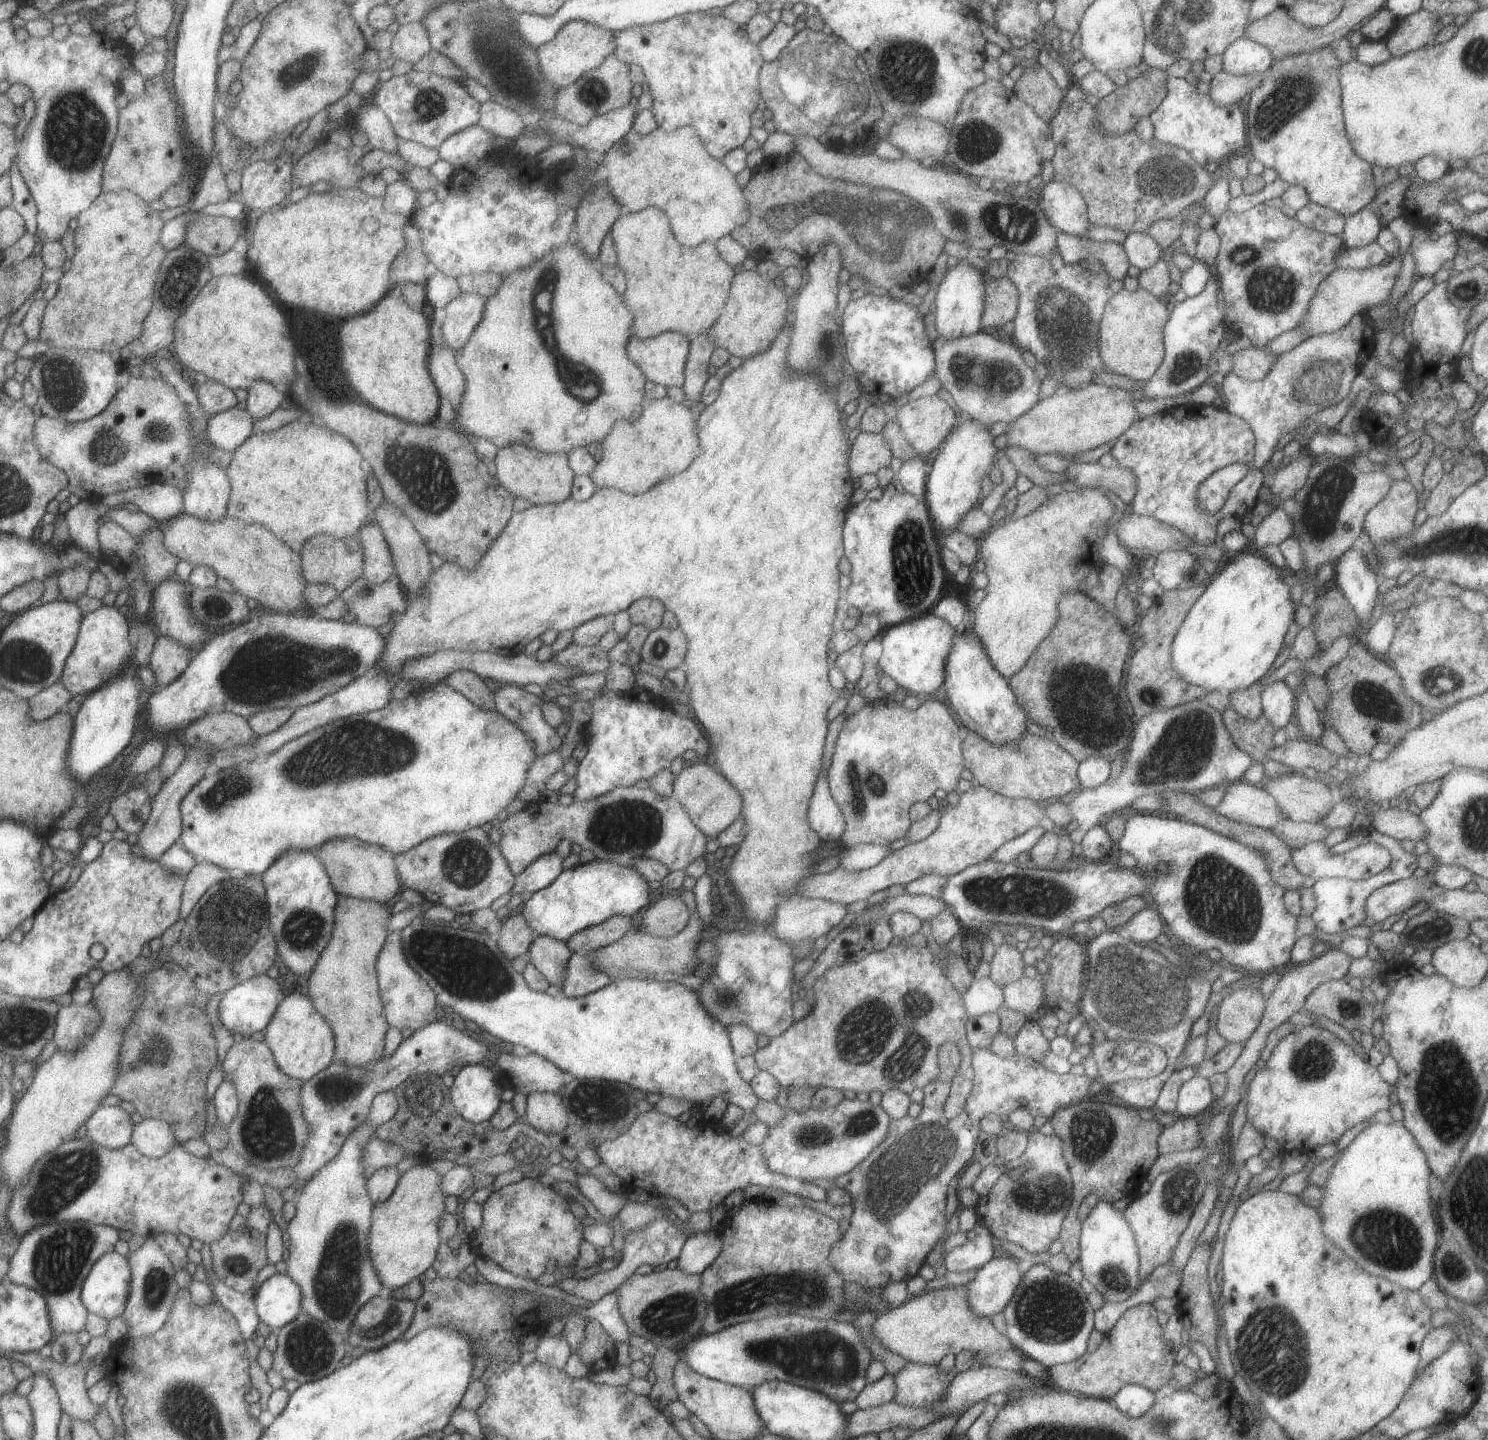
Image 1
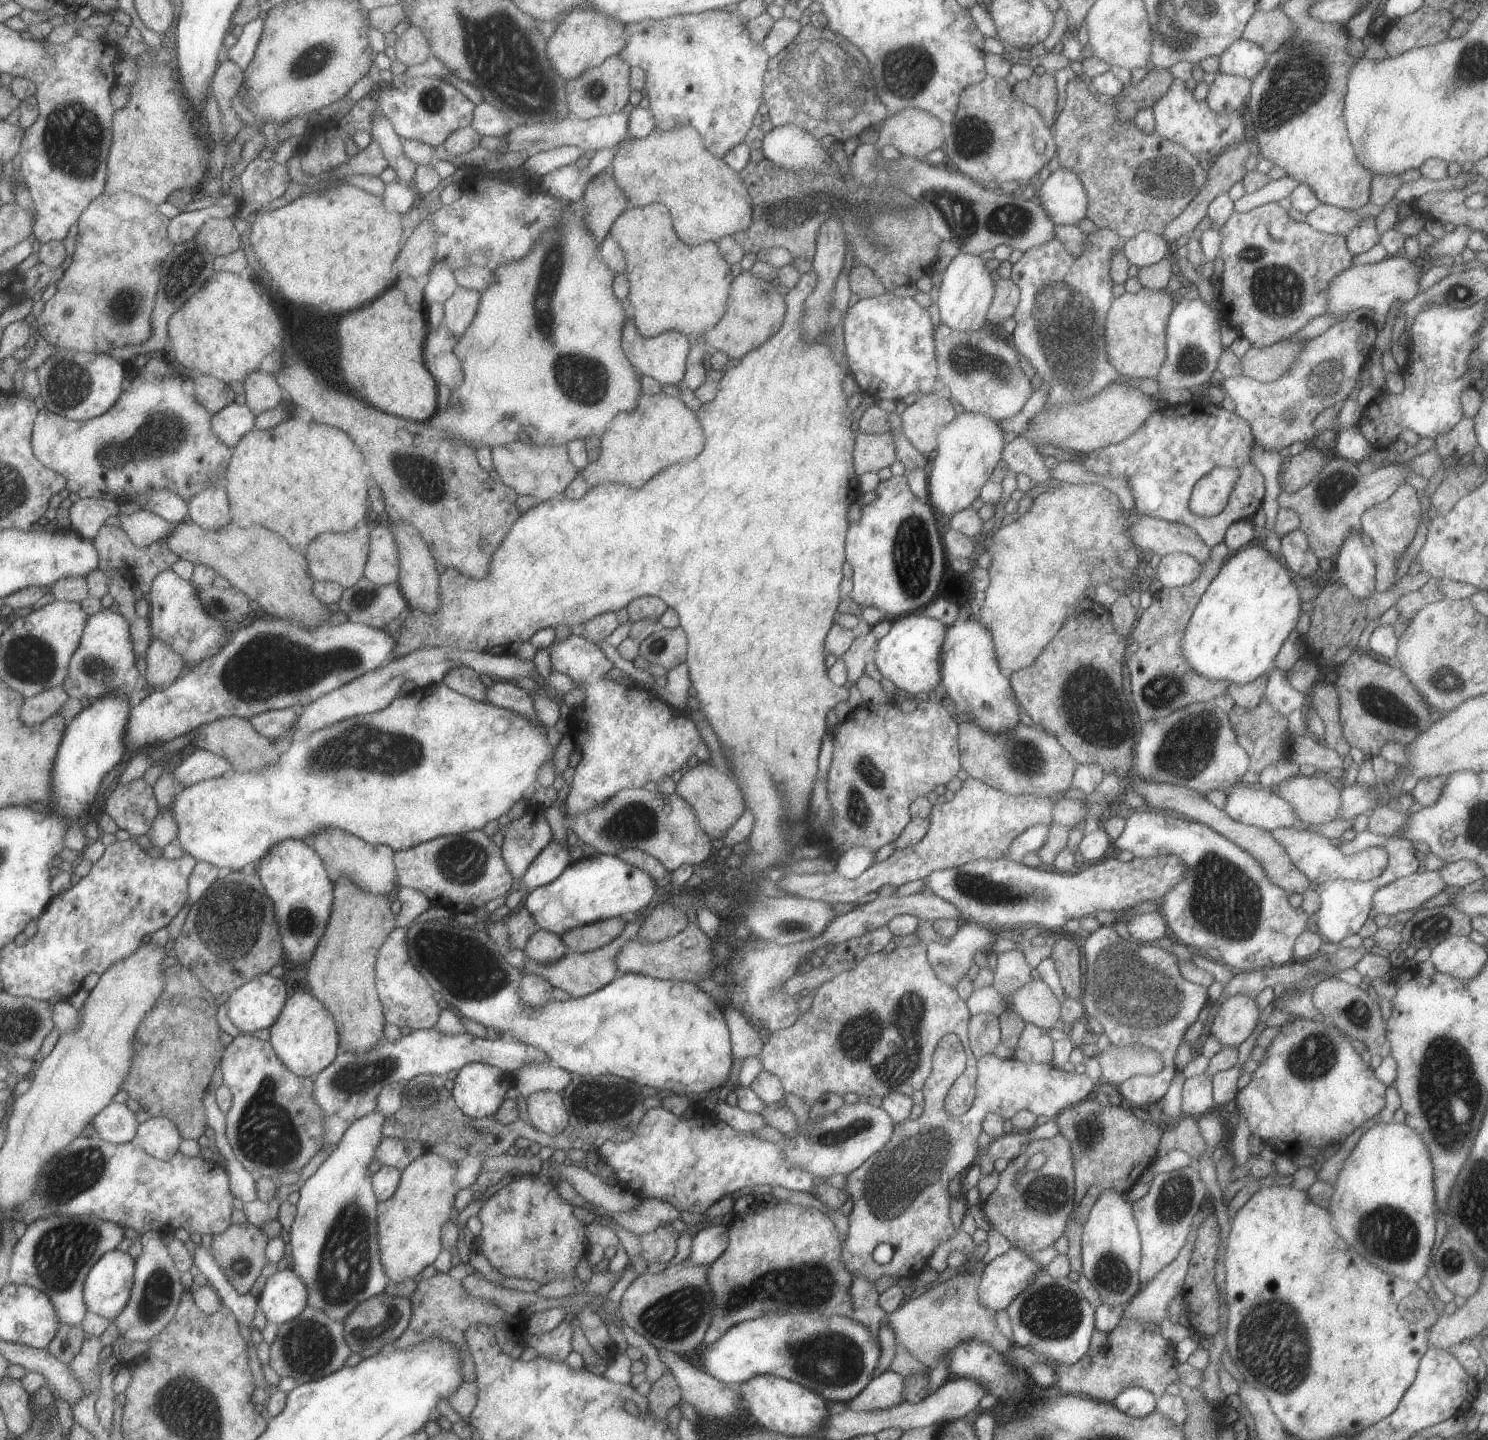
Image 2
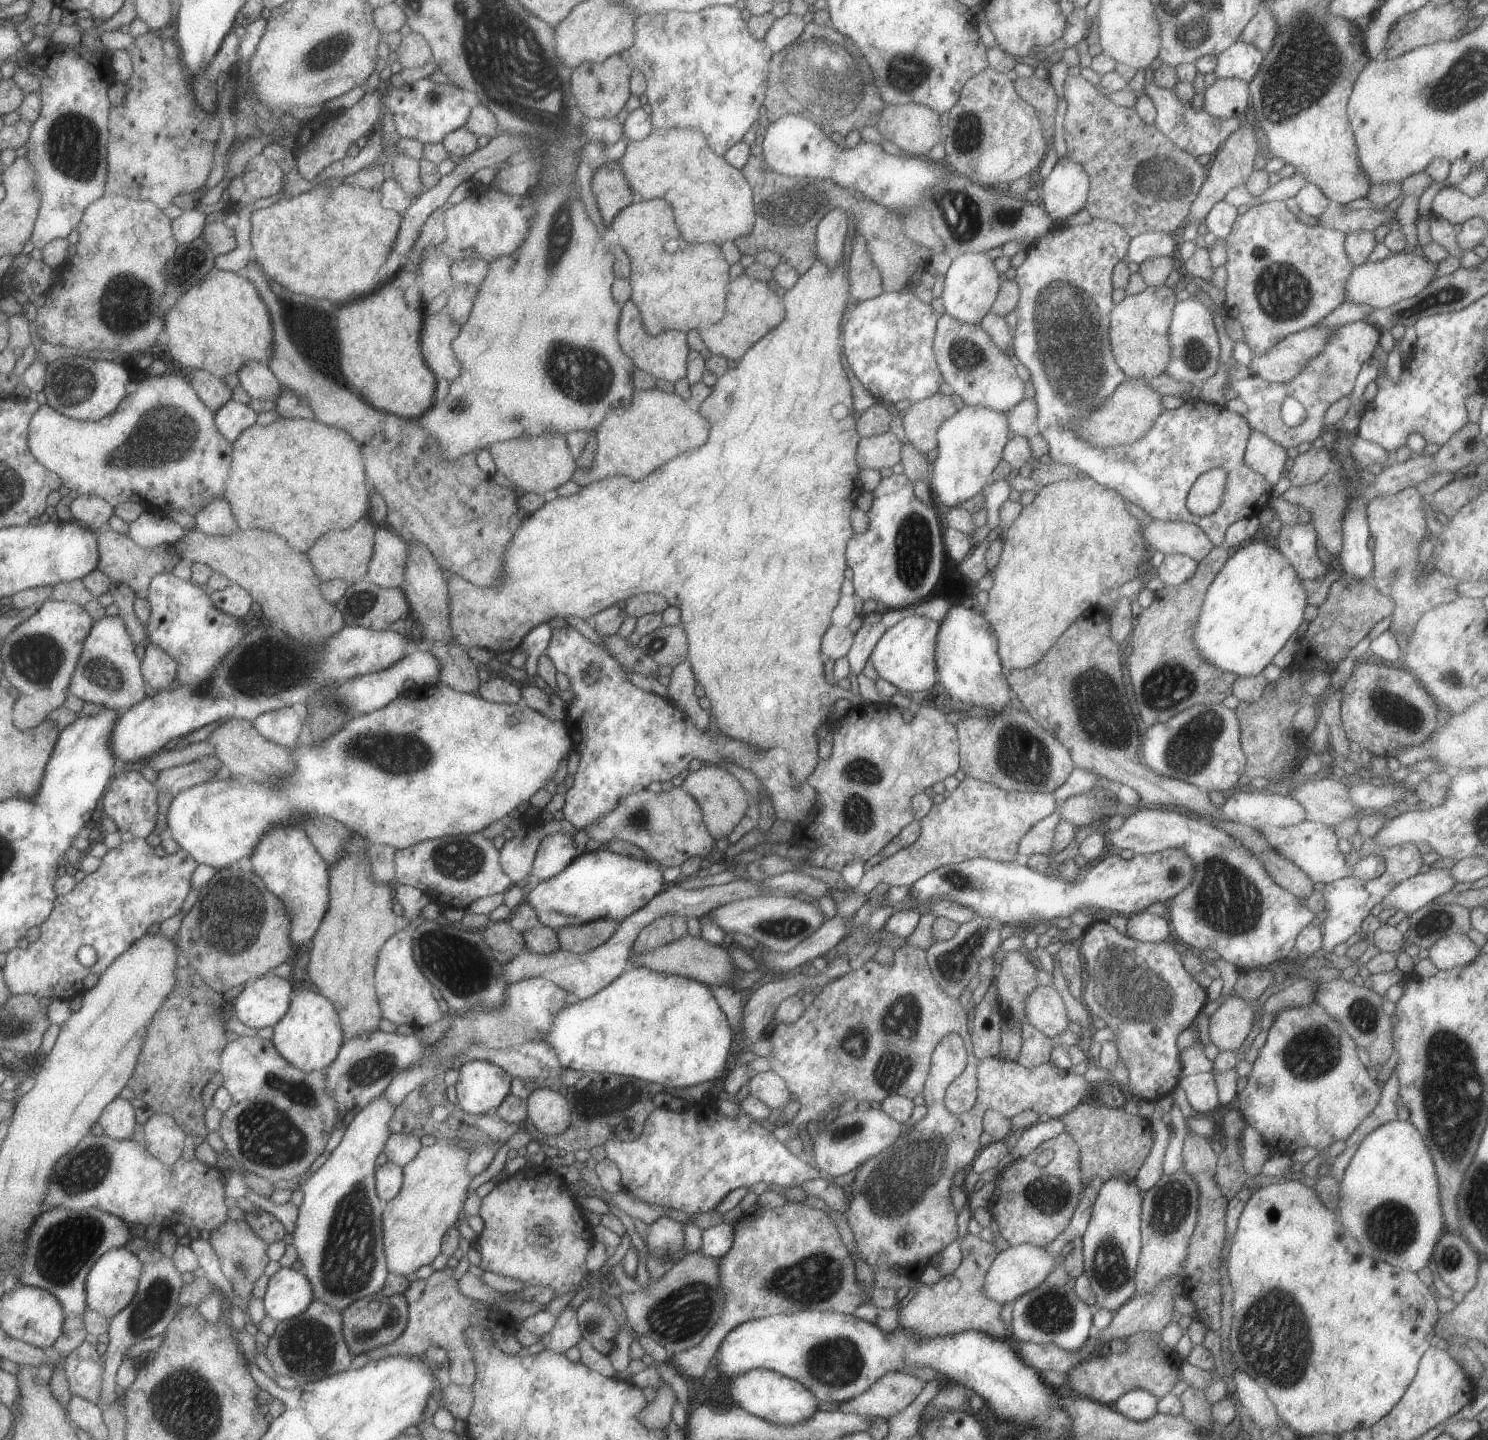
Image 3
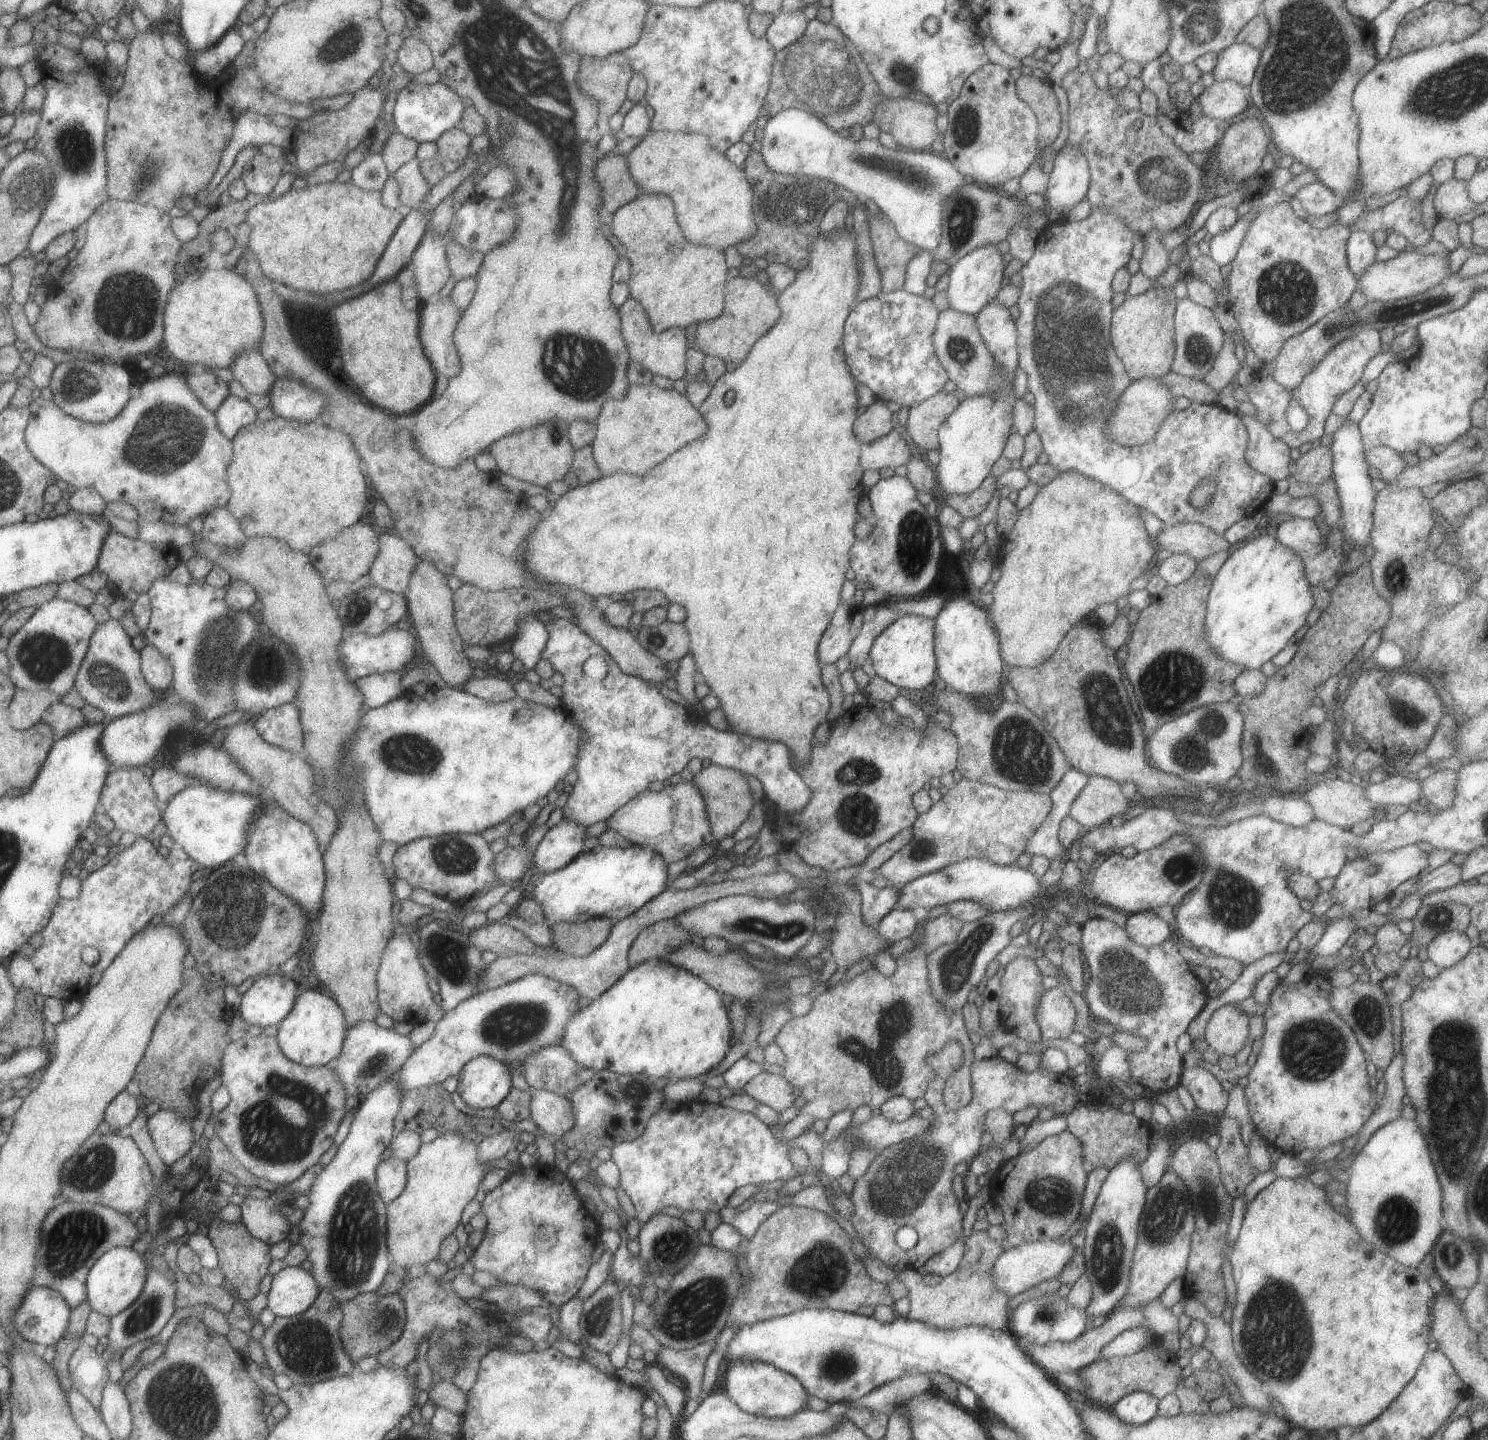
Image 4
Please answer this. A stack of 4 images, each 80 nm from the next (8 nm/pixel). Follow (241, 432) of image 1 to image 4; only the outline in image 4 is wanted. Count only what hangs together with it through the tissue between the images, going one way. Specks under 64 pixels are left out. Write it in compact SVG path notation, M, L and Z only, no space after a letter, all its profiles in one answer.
M233 393L215 411L218 423L227 438L233 440L235 435L247 425L257 420L257 408L247 399L236 397Z

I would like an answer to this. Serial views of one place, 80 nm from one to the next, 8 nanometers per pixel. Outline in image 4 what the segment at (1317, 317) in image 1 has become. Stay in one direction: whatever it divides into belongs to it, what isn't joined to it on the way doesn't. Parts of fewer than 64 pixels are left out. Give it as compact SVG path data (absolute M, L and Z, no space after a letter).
M1412 249L1401 251L1396 257L1386 261L1375 261L1365 269L1357 279L1357 289L1361 289L1368 301L1392 301L1411 295L1418 295L1424 290L1437 286L1450 275L1448 255L1422 255Z

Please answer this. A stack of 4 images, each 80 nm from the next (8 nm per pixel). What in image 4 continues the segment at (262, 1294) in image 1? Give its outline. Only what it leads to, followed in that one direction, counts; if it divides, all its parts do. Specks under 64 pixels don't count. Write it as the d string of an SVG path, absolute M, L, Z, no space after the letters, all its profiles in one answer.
M286 1266L273 1276L268 1306L276 1317L292 1317L309 1310L322 1288L311 1270Z

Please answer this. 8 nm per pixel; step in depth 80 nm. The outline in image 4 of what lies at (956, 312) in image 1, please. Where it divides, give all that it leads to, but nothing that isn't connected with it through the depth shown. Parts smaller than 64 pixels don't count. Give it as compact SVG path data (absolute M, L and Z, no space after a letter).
M987 243L975 247L947 271L949 282L946 293L949 308L973 317L982 306L995 298L997 291L1005 281L1002 278L1003 257L995 246L995 243Z

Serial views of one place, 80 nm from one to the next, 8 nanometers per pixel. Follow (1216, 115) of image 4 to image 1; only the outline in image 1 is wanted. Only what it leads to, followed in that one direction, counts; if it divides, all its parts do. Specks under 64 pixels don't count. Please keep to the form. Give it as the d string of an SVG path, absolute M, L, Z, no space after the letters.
M1221 70L1212 76L1208 95L1213 104L1226 107L1237 103L1260 83L1261 75L1232 75Z

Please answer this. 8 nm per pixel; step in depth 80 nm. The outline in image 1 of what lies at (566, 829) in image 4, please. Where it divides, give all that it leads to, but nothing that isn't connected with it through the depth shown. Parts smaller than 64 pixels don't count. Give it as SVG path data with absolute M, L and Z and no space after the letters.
M555 849L542 854L518 875L514 875L514 883L510 891L512 894L530 896L536 890L549 886L561 874L562 861Z

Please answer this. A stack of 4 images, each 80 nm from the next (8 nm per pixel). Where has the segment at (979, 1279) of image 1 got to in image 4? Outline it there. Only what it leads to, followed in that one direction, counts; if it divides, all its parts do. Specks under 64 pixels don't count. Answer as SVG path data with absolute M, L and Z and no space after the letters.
M1047 1239L1031 1241L1003 1251L995 1261L992 1277L994 1285L1008 1297L1022 1293L1024 1290L1034 1290L1046 1280L1057 1277L1063 1267L1070 1261L1075 1247L1069 1239Z

